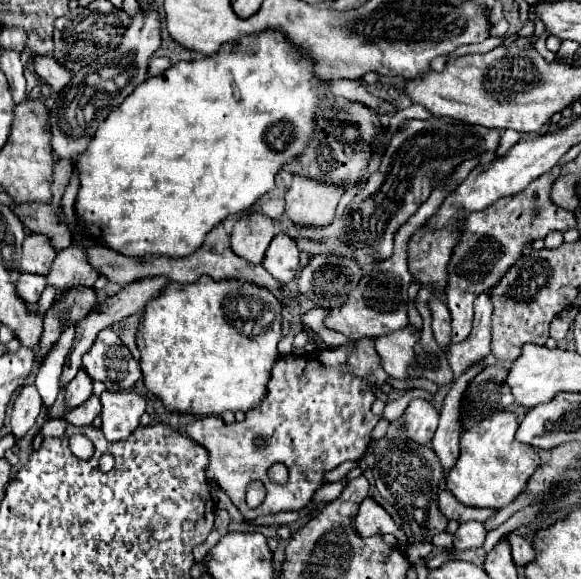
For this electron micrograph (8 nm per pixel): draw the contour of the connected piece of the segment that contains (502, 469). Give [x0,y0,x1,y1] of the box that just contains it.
[446,411,540,509]

